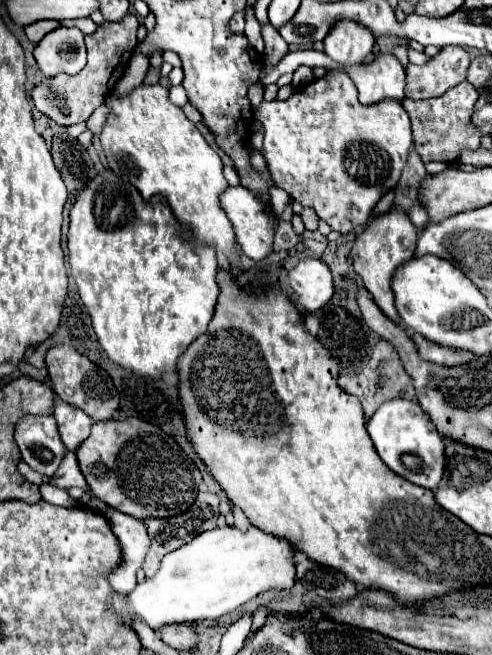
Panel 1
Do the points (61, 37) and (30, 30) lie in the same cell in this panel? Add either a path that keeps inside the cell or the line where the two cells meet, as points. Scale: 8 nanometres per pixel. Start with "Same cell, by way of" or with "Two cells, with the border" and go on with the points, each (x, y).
Two cells, with the border (35, 45), (48, 32), (52, 32), (52, 30), (61, 26)

